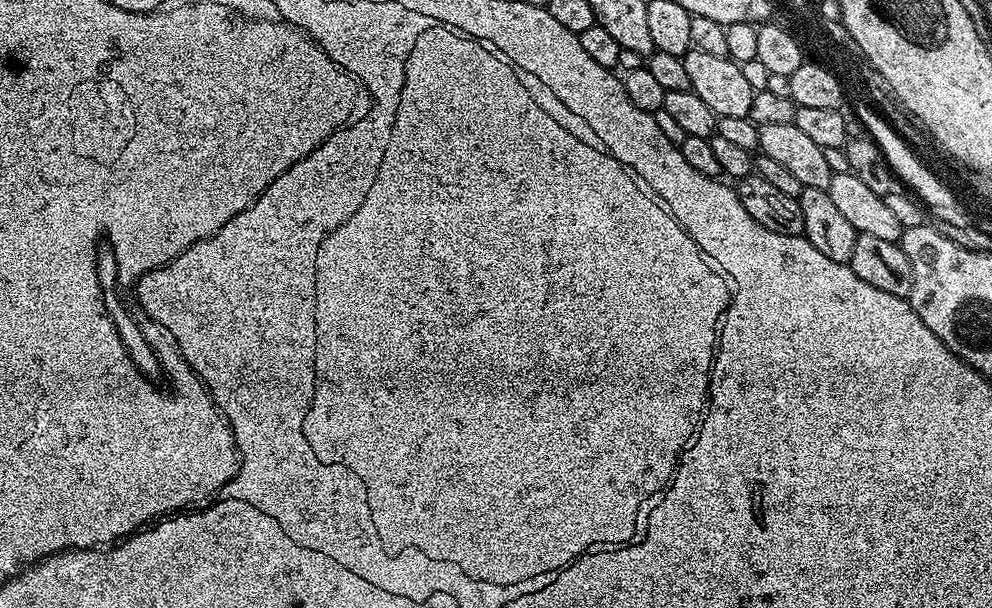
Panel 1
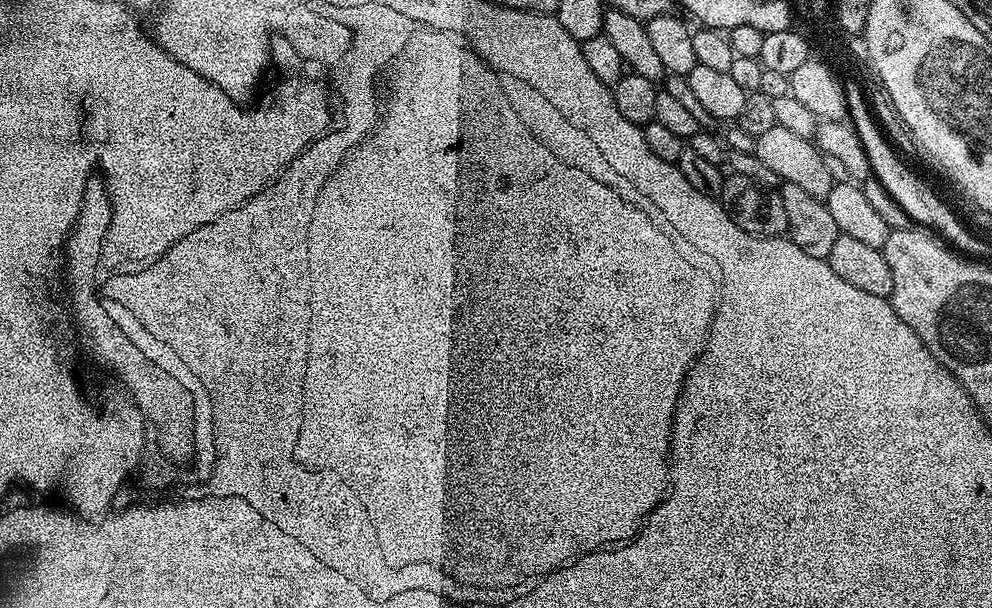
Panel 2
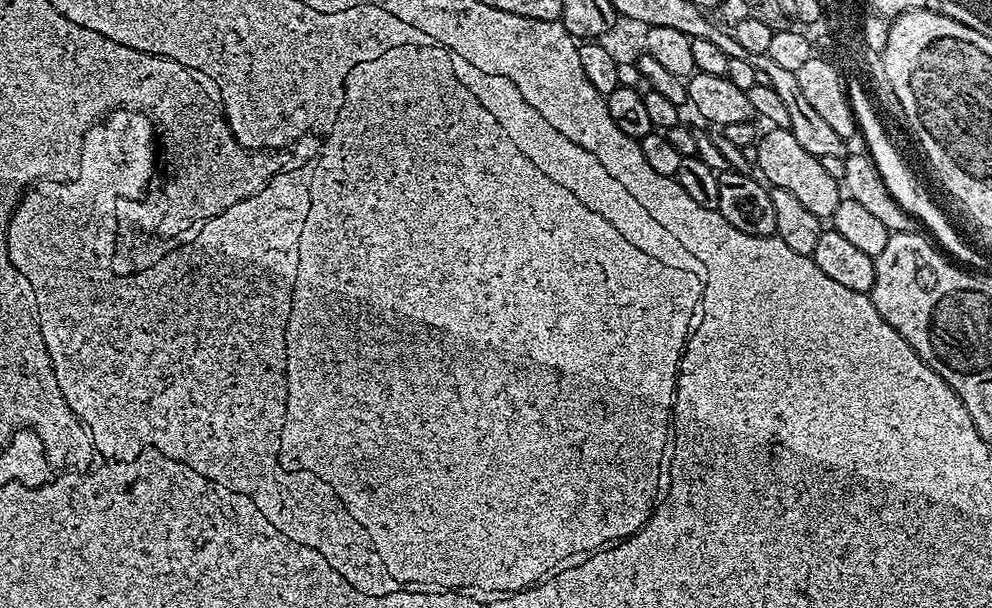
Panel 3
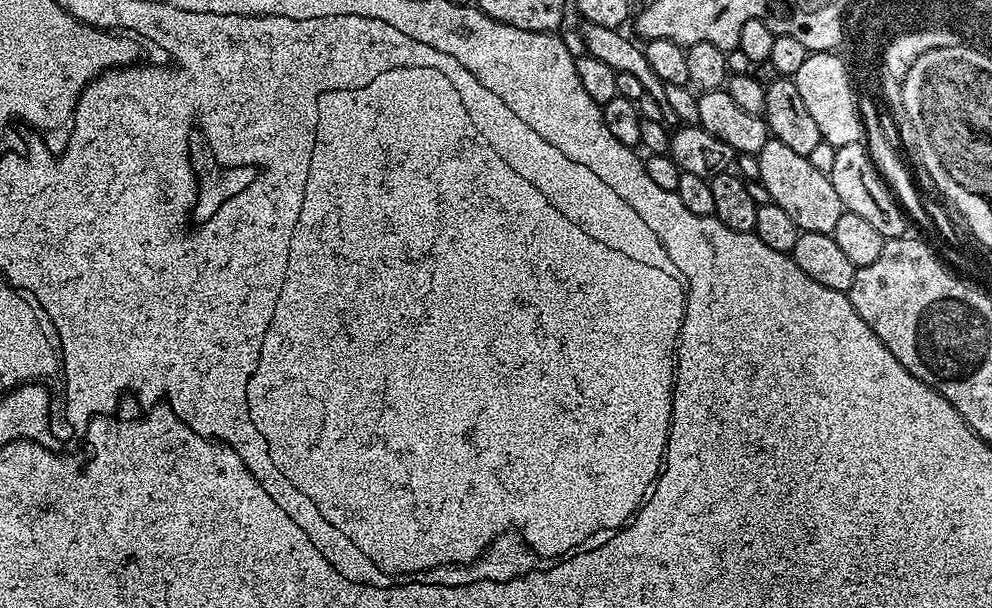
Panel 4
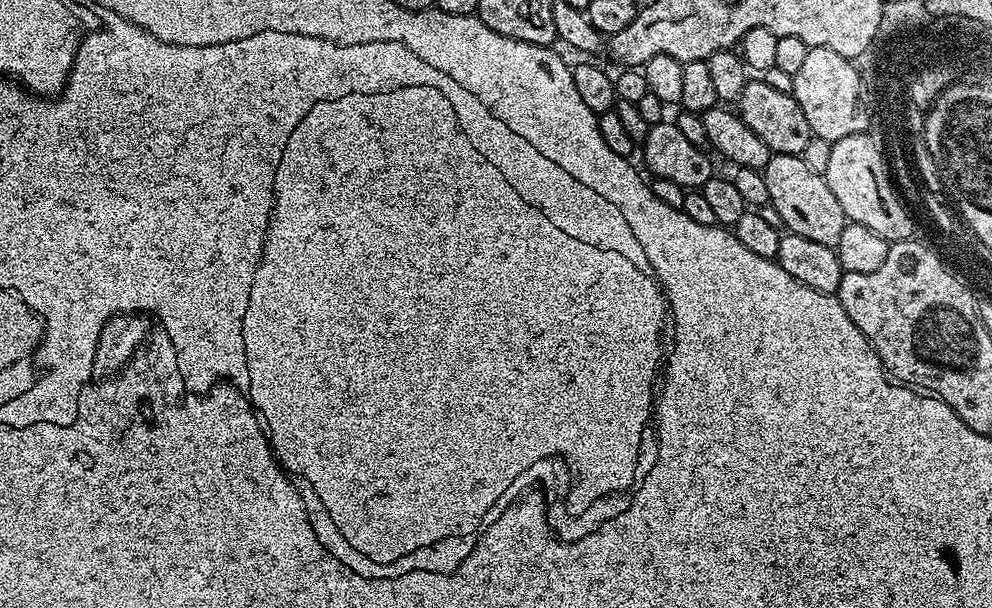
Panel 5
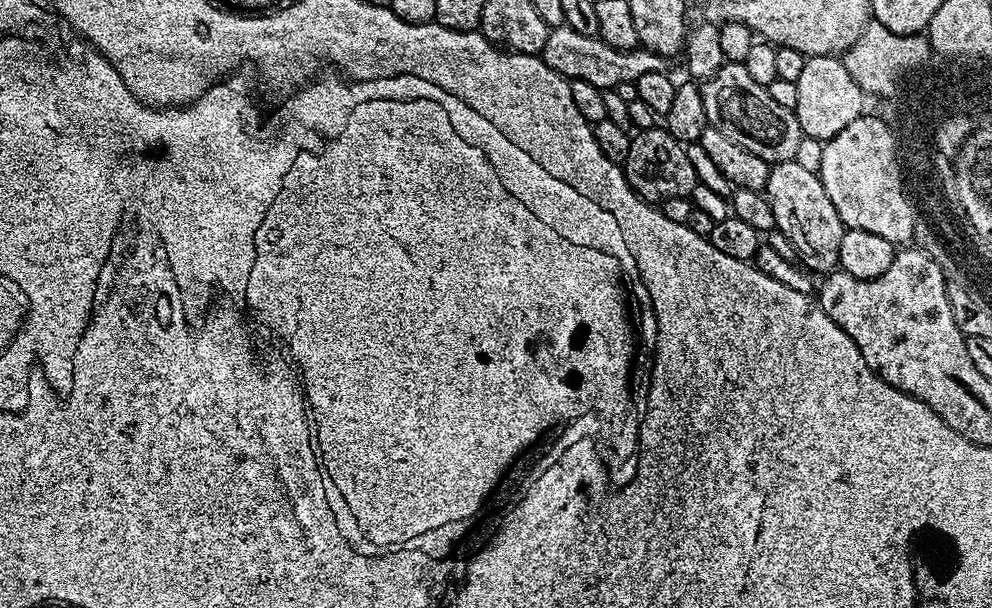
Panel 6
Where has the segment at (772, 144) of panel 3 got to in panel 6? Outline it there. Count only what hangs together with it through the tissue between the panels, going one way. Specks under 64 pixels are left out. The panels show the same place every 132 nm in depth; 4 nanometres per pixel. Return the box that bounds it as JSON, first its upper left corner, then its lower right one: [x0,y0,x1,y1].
[766,159,846,274]

